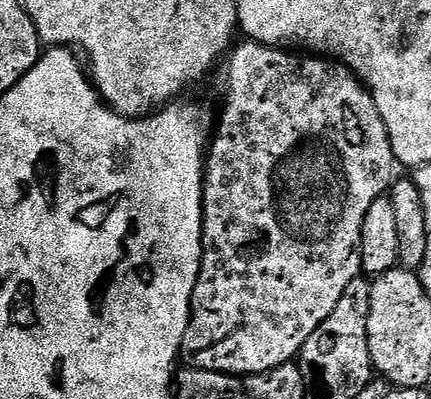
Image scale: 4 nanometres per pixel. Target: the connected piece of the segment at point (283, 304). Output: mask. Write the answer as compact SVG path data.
M244 41L241 47L239 45L233 46L227 59L228 76L224 79L224 91L228 96L224 99L224 108L221 109L220 115L218 111L218 126L211 136L210 146L206 152L206 162L204 164L204 224L202 225L200 276L198 277L196 288L192 294L192 319L188 322L186 337L180 346L180 359L184 367L213 371L214 373L222 373L223 375L261 375L267 371L278 369L283 363L293 362L299 356L300 350L306 345L308 338L314 333L314 329L318 329L318 325L322 325L322 321L326 321L326 317L330 317L330 313L334 313L334 309L338 309L338 301L342 301L342 293L346 293L346 285L350 285L350 281L361 278L362 272L360 266L362 265L362 253L360 252L360 246L362 245L362 221L366 221L366 213L370 213L370 205L374 205L374 201L381 199L385 192L391 188L394 182L392 170L397 170L398 164L396 154L393 153L392 146L390 145L388 130L382 121L382 117L378 113L378 109L374 105L371 91L343 63L333 61L328 57L313 57L308 53L293 53L288 49L267 47L261 43L251 41Z

